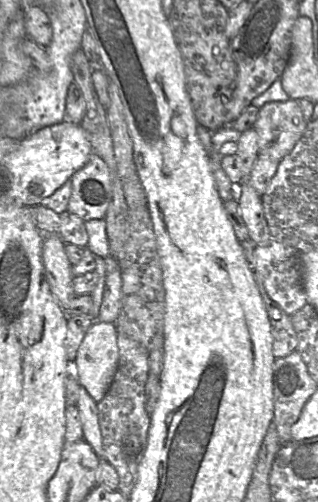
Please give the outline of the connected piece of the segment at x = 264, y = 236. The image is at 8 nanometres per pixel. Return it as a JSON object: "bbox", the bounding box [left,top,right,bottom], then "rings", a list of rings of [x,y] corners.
{"bbox":[238,179,273,245],"rings":[[[247,179],[238,187],[238,205],[249,232],[249,239],[256,245],[270,242],[273,238],[264,216],[261,197]]]}

